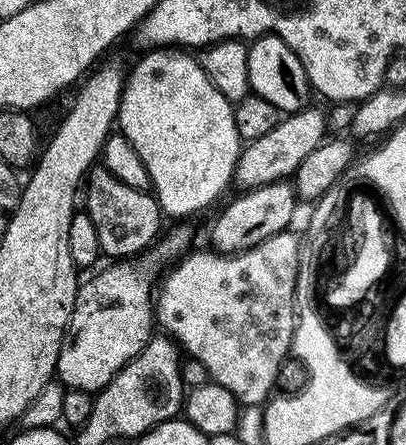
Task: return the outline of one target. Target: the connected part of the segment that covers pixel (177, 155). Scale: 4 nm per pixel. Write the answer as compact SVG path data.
M151 49L144 55L147 56L126 76L117 127L123 130L122 138L139 154L145 175L147 171L155 186L153 195L162 214L195 215L205 210L227 186L232 186L241 150L233 103L211 84L200 64L187 56L190 54L175 49Z

